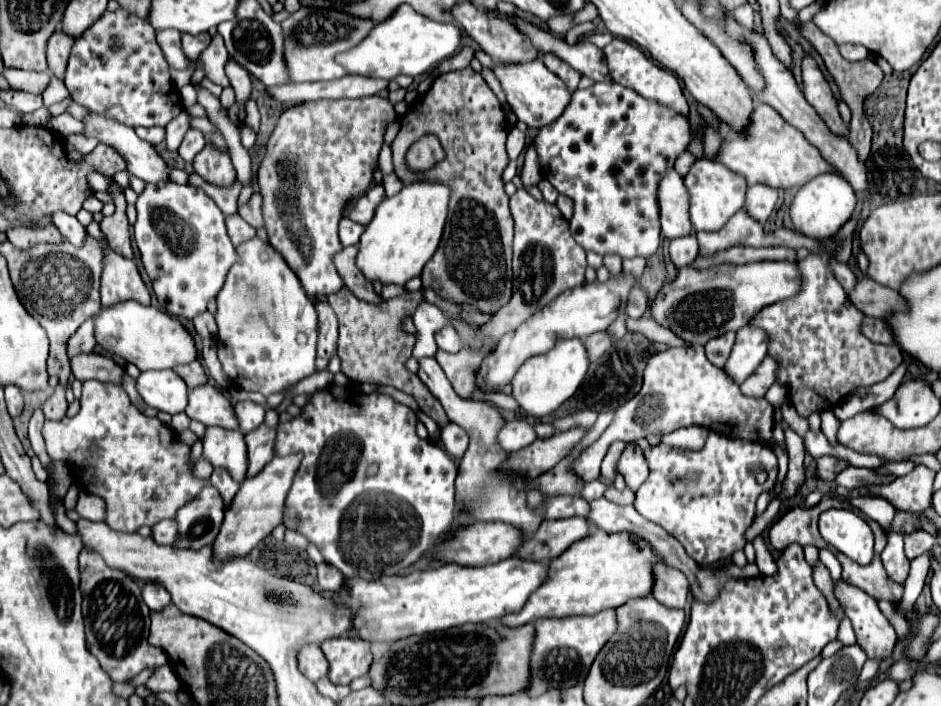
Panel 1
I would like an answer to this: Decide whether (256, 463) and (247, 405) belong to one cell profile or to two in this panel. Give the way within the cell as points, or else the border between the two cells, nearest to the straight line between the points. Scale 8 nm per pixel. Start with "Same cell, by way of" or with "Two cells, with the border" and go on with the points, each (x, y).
Two cells, with the border (245, 435), (247, 435), (248, 432), (251, 432), (252, 430), (259, 428), (260, 424), (264, 423)

